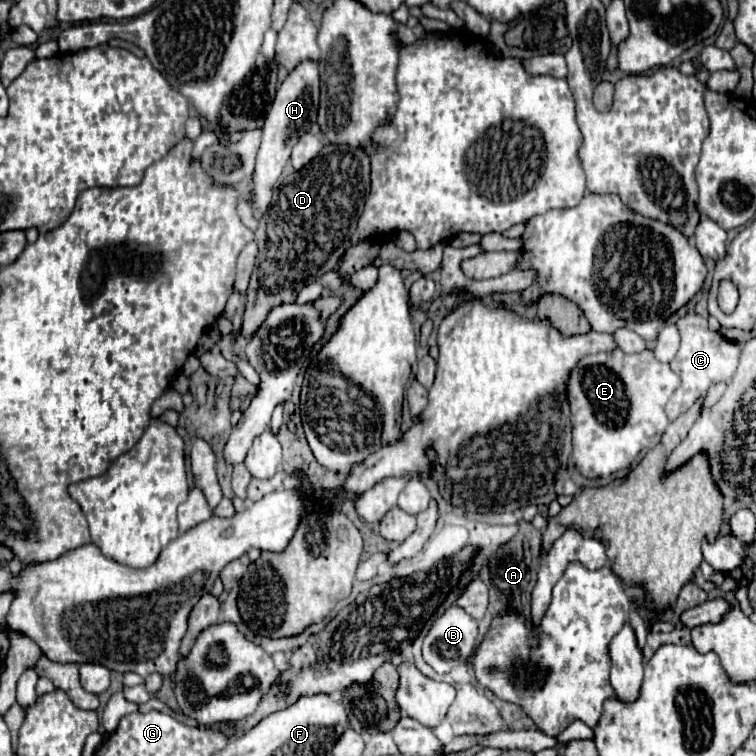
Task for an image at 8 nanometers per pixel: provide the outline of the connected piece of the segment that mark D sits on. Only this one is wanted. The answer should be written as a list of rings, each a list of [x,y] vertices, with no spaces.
[[[324,145],[324,149],[300,171],[290,175],[286,183],[276,189],[274,201],[268,207],[268,213],[264,215],[266,221],[266,245],[264,253],[256,259],[254,273],[248,285],[248,301],[244,311],[244,321],[240,335],[250,339],[252,333],[264,323],[264,317],[282,303],[294,303],[298,291],[328,273],[328,269],[334,269],[338,259],[350,249],[352,233],[356,231],[356,221],[364,209],[364,201],[368,197],[370,189],[370,157],[362,149],[354,149],[348,145]]]

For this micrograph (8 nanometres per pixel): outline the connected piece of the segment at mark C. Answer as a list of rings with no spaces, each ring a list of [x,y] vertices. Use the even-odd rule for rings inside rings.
[[[686,313],[684,317],[680,317],[676,321],[676,327],[680,331],[682,345],[680,345],[678,355],[670,363],[670,367],[672,367],[674,373],[680,375],[682,383],[674,391],[670,401],[666,403],[666,415],[668,415],[670,421],[674,421],[682,413],[686,413],[694,405],[694,401],[708,391],[710,385],[714,385],[718,381],[730,381],[734,371],[736,371],[736,367],[738,367],[738,359],[740,359],[740,353],[742,353],[742,345],[740,343],[728,341],[720,333],[710,331],[708,321],[704,317],[700,317],[700,315],[696,315],[696,313]]]

